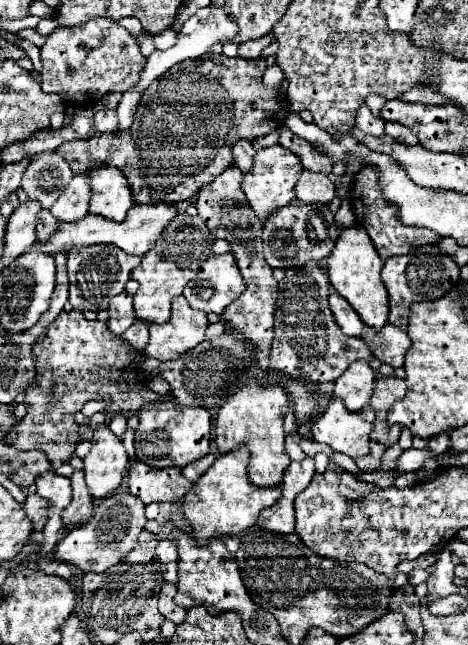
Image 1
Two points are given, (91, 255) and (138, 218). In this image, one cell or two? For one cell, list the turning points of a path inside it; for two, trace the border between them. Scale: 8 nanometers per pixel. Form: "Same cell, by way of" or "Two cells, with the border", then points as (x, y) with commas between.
Two cells, with the border (68, 251), (73, 248), (93, 244), (114, 244), (117, 248), (121, 248), (122, 251), (142, 257)

